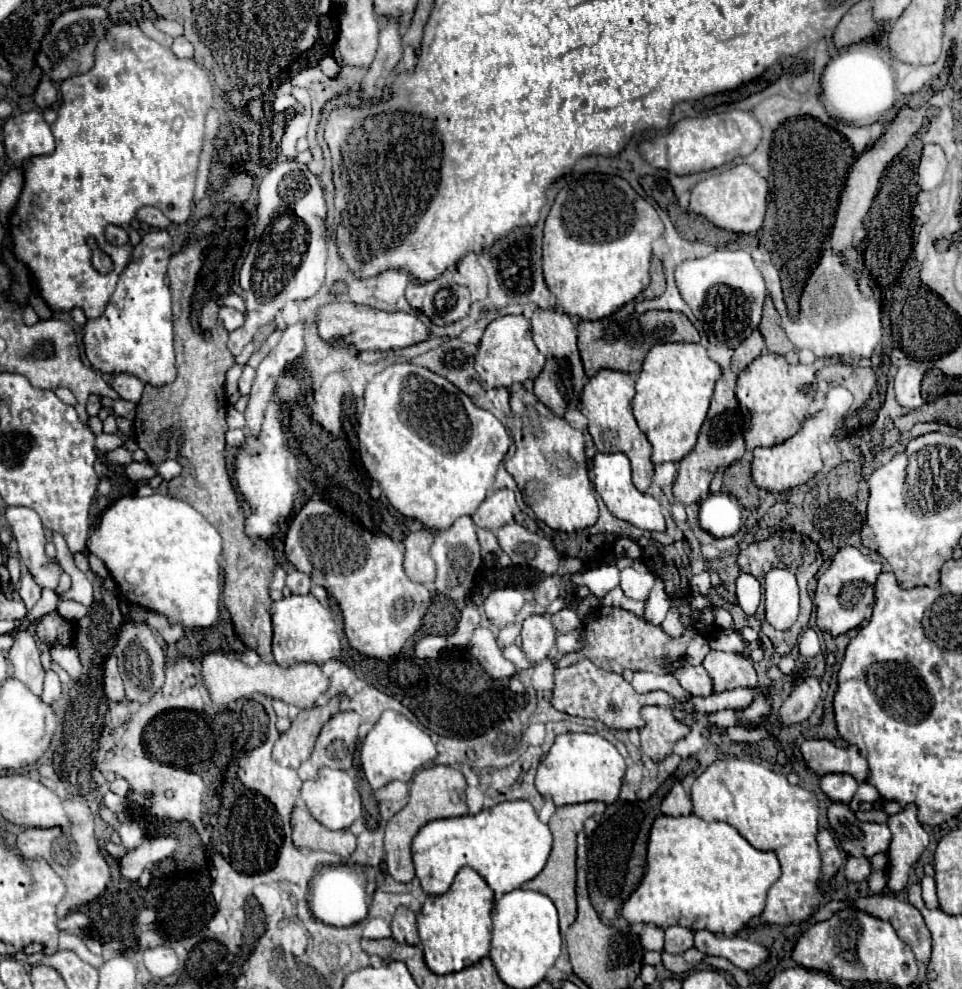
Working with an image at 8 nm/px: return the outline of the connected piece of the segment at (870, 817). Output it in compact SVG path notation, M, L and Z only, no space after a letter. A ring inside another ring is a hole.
M857 810L855 812L855 816L859 818L859 820L863 820L863 822L887 822L887 814L883 812L883 810L871 810L871 812L863 812L863 810Z

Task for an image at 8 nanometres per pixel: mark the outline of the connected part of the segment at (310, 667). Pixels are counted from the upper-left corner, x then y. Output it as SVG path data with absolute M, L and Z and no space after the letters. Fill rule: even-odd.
M211 652L203 656L201 660L201 676L203 684L213 700L213 704L225 706L233 700L247 698L251 694L265 694L277 700L283 700L287 704L293 704L297 708L311 708L315 700L327 690L329 680L321 674L321 668L317 664L293 664L289 668L283 668L275 662L259 662L255 666L247 666L237 658L229 658L223 652Z

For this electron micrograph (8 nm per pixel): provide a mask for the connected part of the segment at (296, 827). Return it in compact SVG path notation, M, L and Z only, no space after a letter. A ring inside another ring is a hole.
M295 806L291 812L291 824L293 824L293 844L297 848L309 848L309 850L325 850L339 854L343 860L349 858L355 850L355 836L349 828L345 830L329 830L321 826L305 806Z

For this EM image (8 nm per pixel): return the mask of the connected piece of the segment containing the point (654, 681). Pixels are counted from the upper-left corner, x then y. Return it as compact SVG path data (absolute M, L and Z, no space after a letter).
M633 672L633 680L631 680L633 688L637 692L651 692L651 690L665 690L671 696L685 700L687 692L681 688L681 684L675 680L675 676L669 674L651 674L651 672Z

